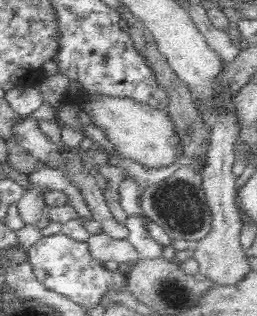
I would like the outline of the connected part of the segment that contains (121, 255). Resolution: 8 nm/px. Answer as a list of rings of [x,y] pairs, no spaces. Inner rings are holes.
[[[106,232],[93,233],[87,242],[94,258],[112,266],[119,263],[133,264],[142,259],[132,243],[110,237]]]

